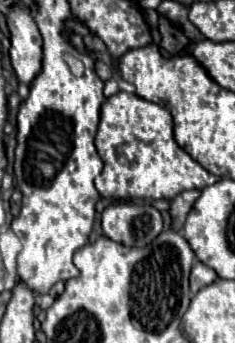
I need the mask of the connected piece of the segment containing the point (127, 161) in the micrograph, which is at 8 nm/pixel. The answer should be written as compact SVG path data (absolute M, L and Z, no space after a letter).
M120 91L118 95L108 97L102 103L100 111L100 127L96 135L96 149L104 161L104 169L96 179L96 189L102 197L112 201L122 199L174 199L182 191L190 189L204 189L218 181L216 175L206 171L198 161L194 161L182 147L178 147L174 133L172 133L172 115L168 109L146 101L134 93Z

